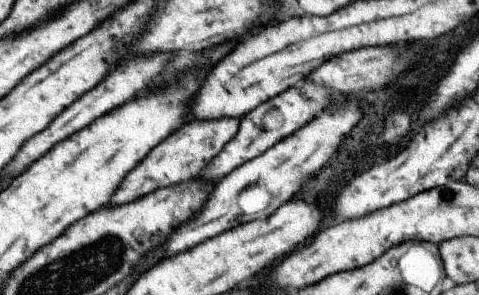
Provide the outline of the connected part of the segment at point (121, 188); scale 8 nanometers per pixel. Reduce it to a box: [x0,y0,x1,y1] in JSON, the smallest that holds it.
[109,117,239,206]

